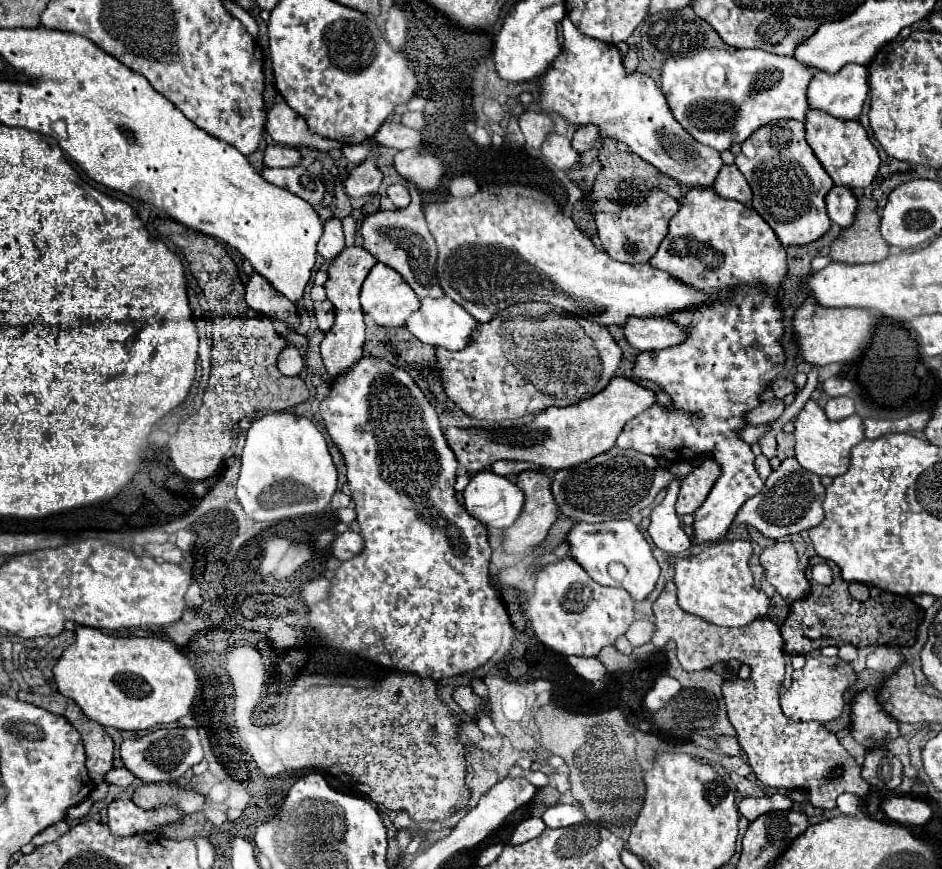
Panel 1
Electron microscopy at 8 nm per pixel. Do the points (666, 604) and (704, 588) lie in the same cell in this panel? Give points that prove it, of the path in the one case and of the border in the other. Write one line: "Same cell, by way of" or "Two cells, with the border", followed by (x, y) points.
Two cells, with the border (672, 581), (677, 590), (680, 608), (689, 615), (700, 617), (710, 624), (730, 628), (748, 627), (748, 624), (753, 624), (756, 620), (767, 617)

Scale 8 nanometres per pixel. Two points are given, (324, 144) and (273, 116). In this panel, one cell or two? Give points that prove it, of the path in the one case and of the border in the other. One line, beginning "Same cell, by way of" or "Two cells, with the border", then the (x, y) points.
Same cell, by way of (286, 136)

